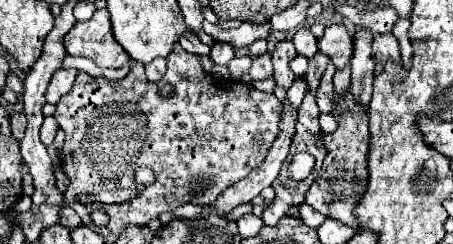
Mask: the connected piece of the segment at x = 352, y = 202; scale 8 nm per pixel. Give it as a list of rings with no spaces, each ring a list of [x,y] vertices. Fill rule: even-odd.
[[[347,90],[343,96],[339,96],[337,106],[345,106],[345,110],[339,110],[337,116],[337,130],[327,134],[321,132],[321,142],[323,148],[327,150],[327,156],[323,160],[323,166],[319,170],[319,176],[313,180],[305,202],[325,214],[327,218],[341,220],[343,224],[351,228],[359,228],[359,222],[355,222],[355,206],[359,204],[359,198],[363,198],[367,190],[367,150],[369,150],[369,122],[367,122],[367,112],[359,110],[359,102],[353,102],[355,96],[351,90]]]

